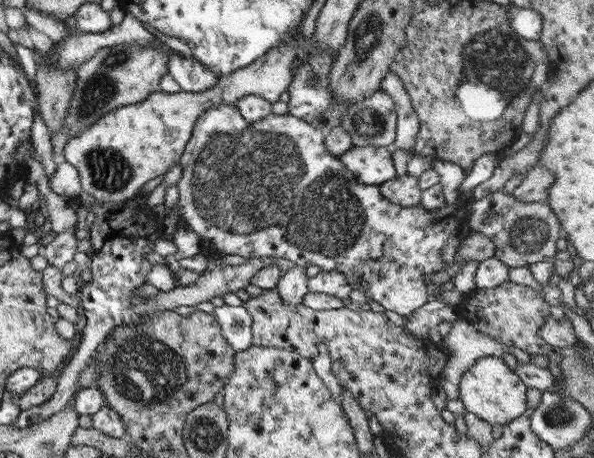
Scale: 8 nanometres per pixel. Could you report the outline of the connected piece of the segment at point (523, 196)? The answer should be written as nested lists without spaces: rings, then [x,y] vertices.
[[[535,164],[535,167],[526,171],[521,183],[511,194],[521,202],[545,201],[551,183],[553,183],[553,173],[549,173],[543,165]]]

